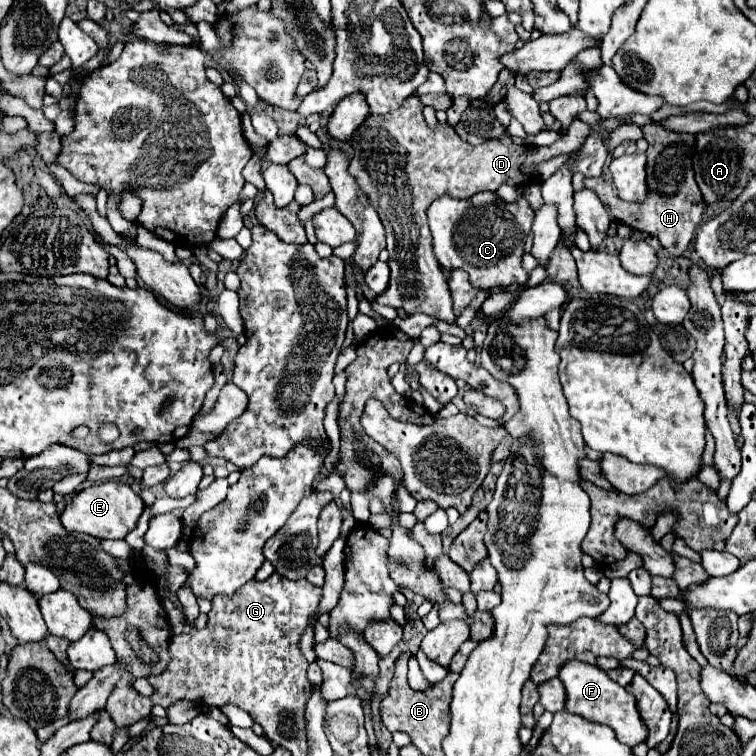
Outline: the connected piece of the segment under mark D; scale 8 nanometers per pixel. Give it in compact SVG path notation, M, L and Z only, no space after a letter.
M411 95L389 115L369 115L351 137L353 157L349 173L353 173L357 185L369 197L369 203L377 211L387 235L391 277L389 287L377 295L375 301L389 307L395 307L395 301L403 301L401 307L407 315L421 311L435 319L455 323L447 279L441 273L431 247L431 233L425 215L427 207L439 197L469 199L481 191L495 193L501 185L527 187L535 177L533 169L539 163L579 149L591 129L577 119L569 131L549 147L517 145L505 135L469 147L469 143L463 143L447 123L429 129L421 111L423 103L417 95Z

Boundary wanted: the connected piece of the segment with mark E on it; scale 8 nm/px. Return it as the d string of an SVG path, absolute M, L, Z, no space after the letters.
M105 481L79 491L63 509L61 523L71 533L87 533L99 539L125 539L129 531L135 529L145 505L141 497L125 483Z

